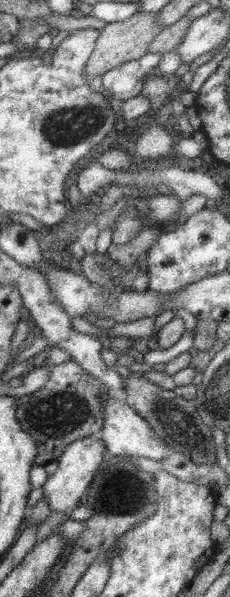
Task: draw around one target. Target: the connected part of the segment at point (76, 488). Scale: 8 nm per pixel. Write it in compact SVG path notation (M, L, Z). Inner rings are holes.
M97 435L88 436L69 443L63 454L56 460L57 469L53 475L47 476L43 488L43 498L47 499L49 509L54 512L65 513L71 519L84 521L85 514L77 505L83 493L86 493L94 474L102 463L102 454L105 453L102 442Z

